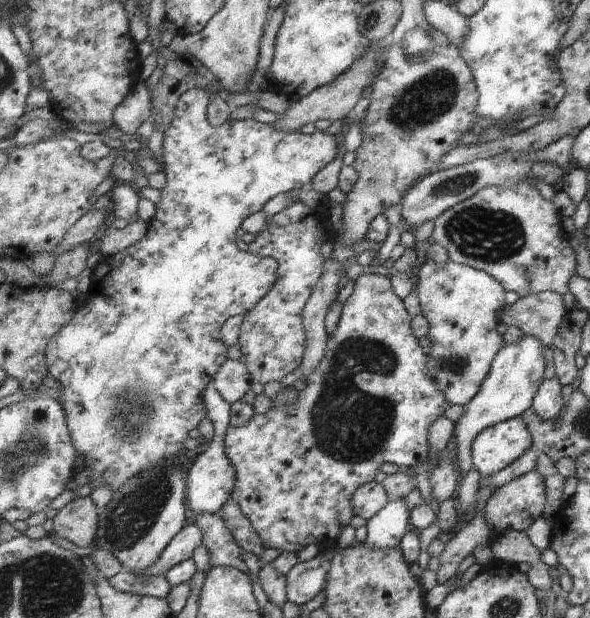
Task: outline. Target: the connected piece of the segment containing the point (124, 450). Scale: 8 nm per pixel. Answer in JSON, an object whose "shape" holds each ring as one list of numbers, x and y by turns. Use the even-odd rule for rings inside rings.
{"shape":[[220,86,207,89,189,89,176,104,176,117,169,130,166,130,163,141,163,159,165,173,168,178,166,188,161,191,161,200,155,204,155,212,148,222,147,234,143,240,133,246,118,252,113,256,102,258,91,268,90,287,87,298,81,300,80,307,69,324,66,324,48,344,46,357,48,372,60,385,58,388,65,414,68,416,68,427,72,432,72,441,78,455,84,458,87,483,94,488,108,486,116,493,128,484,129,480,139,476,143,471,157,467,167,459,184,460,185,440,189,432,195,430,205,416,208,416,208,407,205,402,204,390,209,386,220,372,227,360,227,345,222,339,222,326,231,317,245,316,260,303,261,299,269,294,278,279,278,262,269,257,258,257,250,252,244,253,237,248,237,230,253,213,259,212,271,198,277,194,289,192,309,184,316,178,318,172,327,167,329,163,337,160,340,155,340,142,335,131,315,132,302,134,299,131,285,132,273,125,259,122,257,119,236,121,229,119,221,126,213,126,207,121,207,106,210,103,210,94,213,90,220,90]]}

